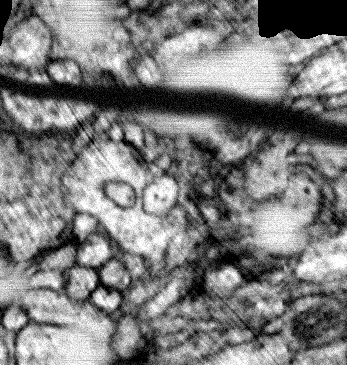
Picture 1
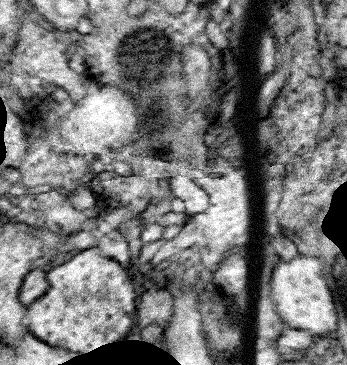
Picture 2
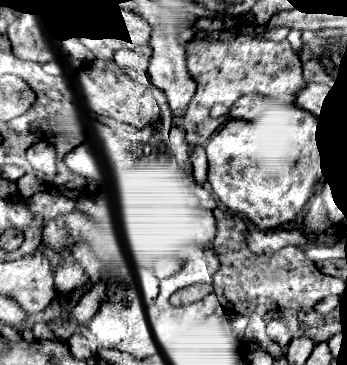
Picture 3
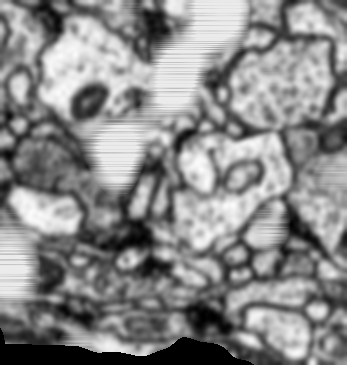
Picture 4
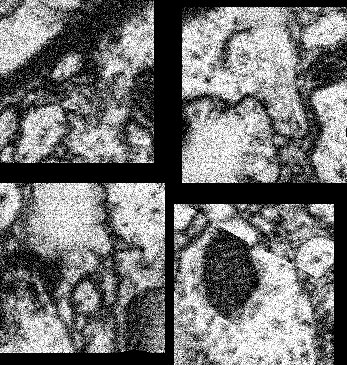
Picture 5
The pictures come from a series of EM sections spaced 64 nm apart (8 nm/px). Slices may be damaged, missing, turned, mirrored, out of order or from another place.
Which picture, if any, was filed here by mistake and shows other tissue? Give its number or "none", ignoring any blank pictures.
5

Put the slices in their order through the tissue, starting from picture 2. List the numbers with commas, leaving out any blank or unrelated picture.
2, 3, 4, 1

